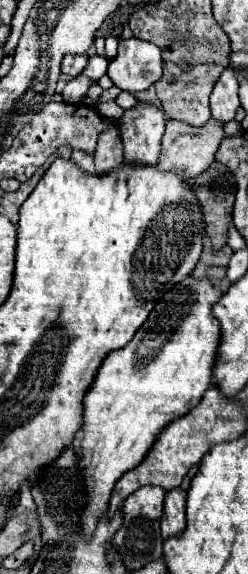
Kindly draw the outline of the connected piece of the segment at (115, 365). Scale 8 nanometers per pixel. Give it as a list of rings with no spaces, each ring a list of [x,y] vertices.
[[[193,275],[177,283],[149,313],[147,321],[139,327],[135,337],[123,349],[115,349],[101,363],[91,389],[85,395],[85,423],[83,423],[83,441],[77,449],[81,453],[81,469],[87,487],[89,503],[83,511],[83,531],[89,535],[95,531],[95,523],[105,513],[109,505],[109,495],[115,487],[115,481],[129,469],[137,467],[141,459],[151,449],[155,437],[165,425],[173,419],[191,411],[209,389],[213,381],[215,357],[221,345],[221,325],[213,317],[213,305],[223,297],[223,293],[213,285],[211,279],[195,279]]]

